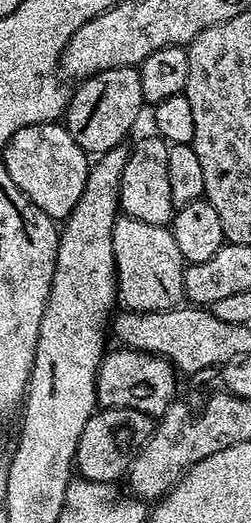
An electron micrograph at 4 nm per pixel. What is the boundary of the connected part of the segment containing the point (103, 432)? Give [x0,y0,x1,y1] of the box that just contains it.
[74,407,153,484]

